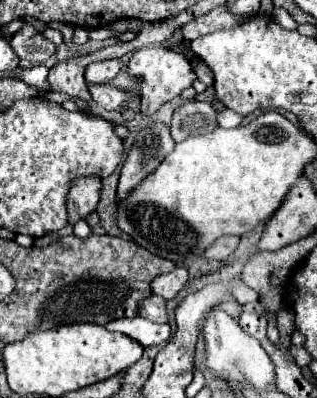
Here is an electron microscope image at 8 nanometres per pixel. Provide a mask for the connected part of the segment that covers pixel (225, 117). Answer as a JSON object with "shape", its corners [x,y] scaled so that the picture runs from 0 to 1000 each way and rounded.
{"shape":[[[697,274],[691,284],[685,284],[685,304],[691,304],[691,314],[697,319],[748,319],[754,309],[760,309],[760,289],[748,289],[741,279],[729,279],[729,274]]]}

